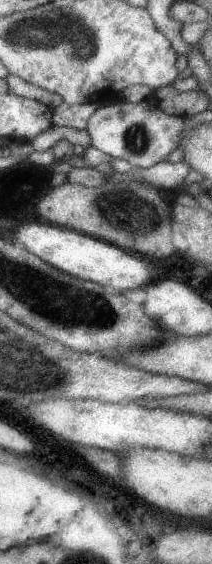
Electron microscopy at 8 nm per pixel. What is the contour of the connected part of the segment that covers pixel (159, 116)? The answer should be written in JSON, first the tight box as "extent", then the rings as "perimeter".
{"extent":[89,100,185,168],"perimeter":[[[157,100],[119,101],[101,106],[89,120],[92,145],[114,158],[130,161],[139,168],[150,168],[165,161],[169,153],[180,147],[185,131],[185,118],[165,113]]]}

